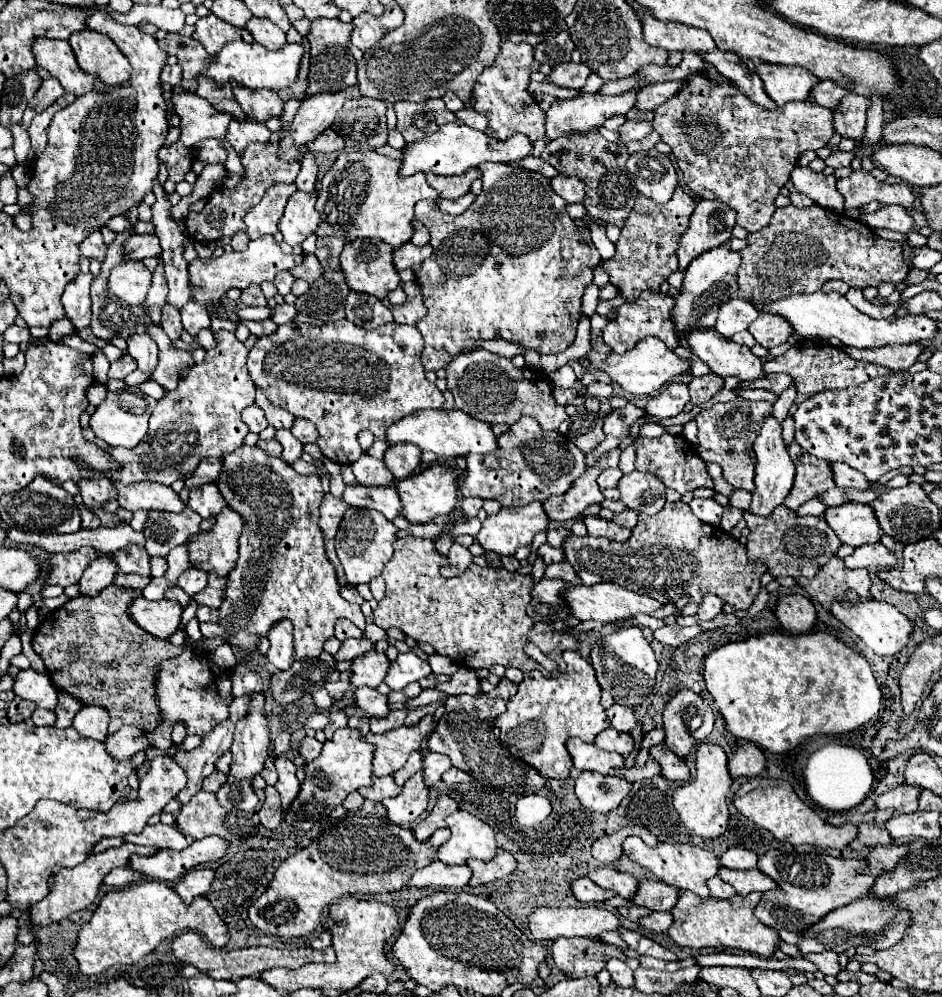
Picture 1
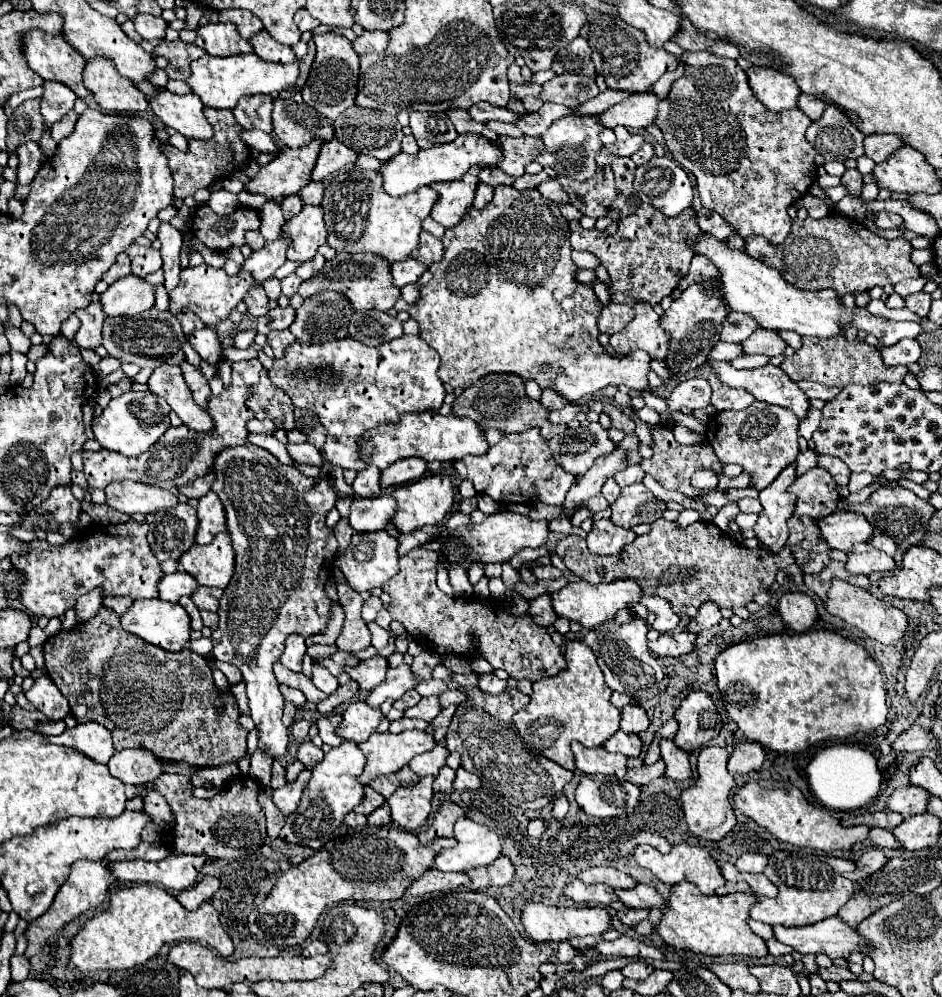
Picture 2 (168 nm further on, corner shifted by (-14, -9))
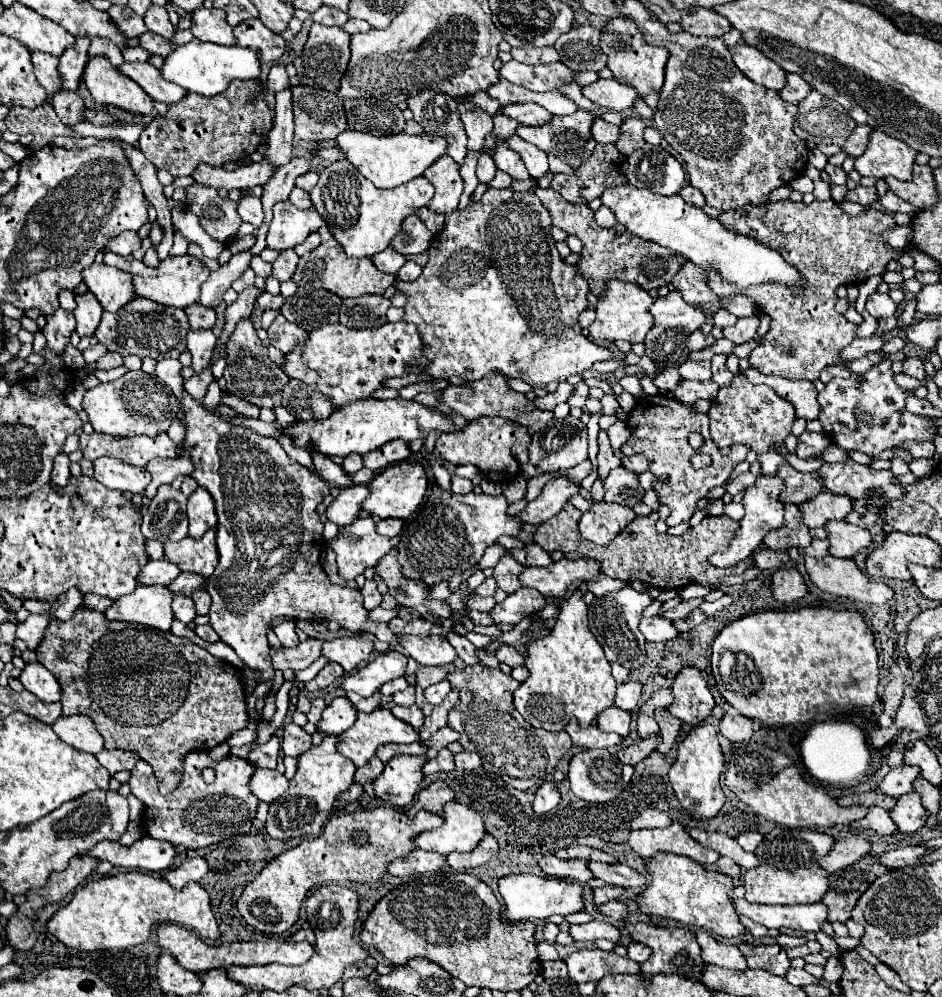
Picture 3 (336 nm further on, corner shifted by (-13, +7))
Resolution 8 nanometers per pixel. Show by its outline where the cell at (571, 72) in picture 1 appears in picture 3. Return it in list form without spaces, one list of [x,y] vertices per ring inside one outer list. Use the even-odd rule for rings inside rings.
[[[511,60],[503,64],[499,76],[527,90],[549,92],[549,90],[557,90],[563,84],[575,82],[577,70],[565,66],[561,60],[551,64],[541,64],[541,66],[531,66],[531,64],[521,64],[517,60]]]

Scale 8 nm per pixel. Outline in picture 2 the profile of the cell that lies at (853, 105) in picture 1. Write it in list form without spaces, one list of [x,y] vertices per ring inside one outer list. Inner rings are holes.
[[[828,106],[820,120],[812,122],[806,130],[806,140],[828,162],[844,162],[864,154],[864,134],[834,106]]]

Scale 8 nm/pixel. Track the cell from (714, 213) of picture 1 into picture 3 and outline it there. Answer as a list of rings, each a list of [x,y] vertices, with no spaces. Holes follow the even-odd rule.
[[[687,260],[683,268],[677,272],[677,276],[673,278],[673,286],[681,292],[681,296],[685,296],[685,302],[689,304],[703,306],[707,302],[719,300],[715,292],[711,292],[711,288],[707,286],[705,270],[697,268],[691,260]]]

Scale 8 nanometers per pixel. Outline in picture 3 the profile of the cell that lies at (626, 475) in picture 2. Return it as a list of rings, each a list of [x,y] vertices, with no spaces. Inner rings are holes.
[[[633,454],[633,456],[623,456],[623,458],[621,458],[621,464],[623,464],[625,468],[629,468],[629,470],[637,472],[637,474],[641,474],[641,472],[649,470],[649,460],[647,460],[645,456],[641,456],[641,454]]]

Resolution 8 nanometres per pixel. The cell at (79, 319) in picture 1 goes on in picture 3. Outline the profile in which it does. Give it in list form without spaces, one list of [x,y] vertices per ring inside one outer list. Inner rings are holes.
[[[91,292],[77,294],[75,300],[77,300],[77,308],[73,310],[73,314],[77,318],[77,330],[75,332],[79,336],[93,336],[99,322],[101,322],[101,314],[103,314],[101,302]]]

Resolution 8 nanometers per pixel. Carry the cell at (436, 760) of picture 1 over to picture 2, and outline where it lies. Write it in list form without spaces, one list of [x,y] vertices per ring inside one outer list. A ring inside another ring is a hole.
[[[442,766],[440,772],[438,772],[438,776],[436,776],[436,780],[434,780],[436,782],[436,788],[440,792],[450,790],[452,788],[452,782],[454,782],[454,776],[456,776],[456,772],[450,766]]]

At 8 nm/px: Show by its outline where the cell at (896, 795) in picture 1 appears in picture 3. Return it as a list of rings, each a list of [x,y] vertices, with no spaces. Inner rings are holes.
[[[901,764],[897,768],[893,768],[879,784],[881,792],[887,794],[887,796],[893,796],[895,800],[901,798],[903,794],[909,794],[913,792],[913,782],[915,778],[919,776],[919,768],[913,768],[913,766],[907,766],[907,764]]]

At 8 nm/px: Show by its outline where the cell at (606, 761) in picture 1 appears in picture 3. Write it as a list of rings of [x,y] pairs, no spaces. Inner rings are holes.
[[[571,720],[565,730],[567,730],[567,734],[571,736],[573,746],[579,746],[579,748],[593,750],[593,748],[611,748],[611,746],[621,744],[621,736],[605,734],[605,732],[601,732],[595,724],[591,724],[591,726],[587,726],[587,728],[581,728],[575,720]]]

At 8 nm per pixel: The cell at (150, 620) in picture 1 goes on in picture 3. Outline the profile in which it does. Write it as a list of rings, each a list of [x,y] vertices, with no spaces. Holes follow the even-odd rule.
[[[139,586],[137,592],[117,598],[113,606],[105,610],[105,616],[109,620],[123,620],[157,630],[169,630],[173,622],[171,602],[173,594],[167,586]]]

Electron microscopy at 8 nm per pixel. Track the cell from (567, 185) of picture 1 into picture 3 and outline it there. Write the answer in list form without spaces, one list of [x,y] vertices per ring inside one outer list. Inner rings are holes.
[[[517,134],[511,136],[511,138],[507,138],[507,144],[523,156],[523,162],[527,166],[527,172],[533,178],[541,178],[547,172],[549,164],[547,164],[547,154],[543,150],[537,150],[537,146],[533,146],[533,144],[531,146],[525,144]]]

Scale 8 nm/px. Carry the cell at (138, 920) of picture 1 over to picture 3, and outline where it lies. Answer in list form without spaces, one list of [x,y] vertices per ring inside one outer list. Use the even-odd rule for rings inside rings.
[[[197,856],[185,860],[179,868],[169,870],[165,878],[147,872],[119,872],[115,876],[91,880],[75,892],[73,900],[65,908],[59,908],[57,914],[53,914],[47,928],[65,946],[85,952],[143,944],[149,938],[151,928],[163,922],[173,922],[199,932],[203,938],[217,940],[221,932],[211,910],[209,894],[201,884],[197,884],[207,872],[207,860]]]

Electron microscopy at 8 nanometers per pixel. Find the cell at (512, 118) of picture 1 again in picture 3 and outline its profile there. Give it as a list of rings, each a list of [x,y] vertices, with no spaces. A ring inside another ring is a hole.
[[[505,140],[497,142],[497,148],[495,148],[495,154],[493,154],[493,160],[495,160],[497,168],[509,172],[509,174],[511,174],[513,178],[517,178],[517,180],[527,180],[527,178],[531,178],[531,176],[527,174],[527,168],[525,168],[525,164],[523,164],[519,152],[511,150],[511,148],[507,146]]]

